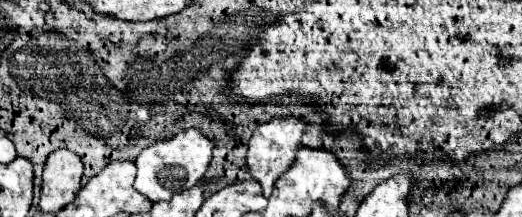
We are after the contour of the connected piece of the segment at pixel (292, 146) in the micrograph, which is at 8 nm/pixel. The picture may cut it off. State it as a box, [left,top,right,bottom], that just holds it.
[246,117,306,197]

